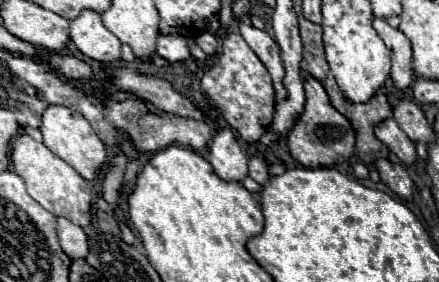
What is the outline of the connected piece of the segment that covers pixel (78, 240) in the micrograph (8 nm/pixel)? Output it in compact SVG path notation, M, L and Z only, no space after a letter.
M59 218L57 220L57 234L59 234L61 248L65 250L65 254L71 260L85 258L85 254L89 252L89 248L87 248L87 236L85 236L85 232L77 224L73 224L67 218Z

